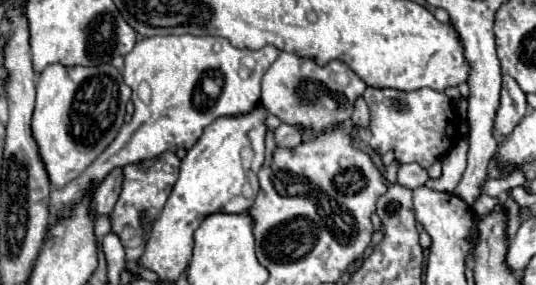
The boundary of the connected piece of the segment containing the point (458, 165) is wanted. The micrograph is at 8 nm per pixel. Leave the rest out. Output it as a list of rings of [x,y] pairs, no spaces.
[[[459,140],[451,152],[445,154],[443,158],[443,174],[437,180],[429,180],[427,186],[431,186],[437,192],[447,192],[451,194],[455,190],[455,186],[459,184],[465,166],[467,166],[467,150],[469,150],[469,142],[467,140]]]

